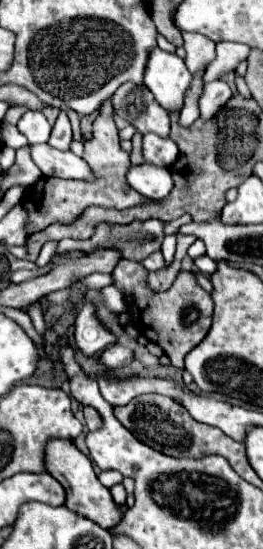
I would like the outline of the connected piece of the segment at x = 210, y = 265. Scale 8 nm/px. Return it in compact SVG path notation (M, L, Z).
M200 256L198 260L194 260L194 264L196 264L196 268L202 272L202 274L206 274L206 276L212 276L214 272L216 272L216 262L214 260L210 260L208 256Z

